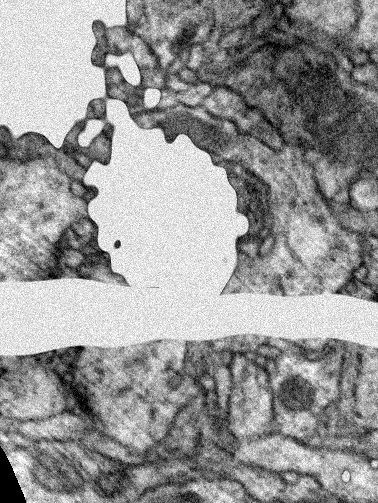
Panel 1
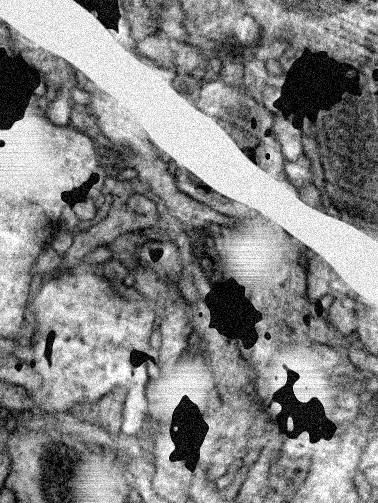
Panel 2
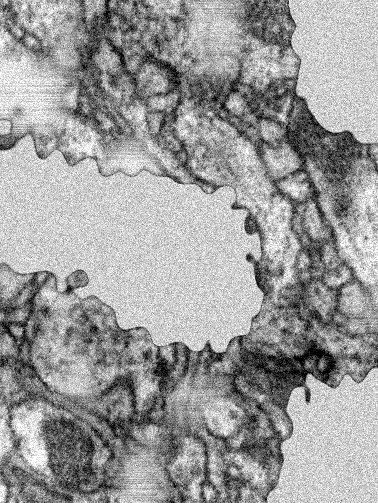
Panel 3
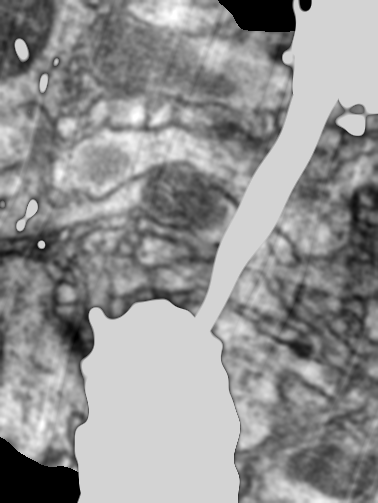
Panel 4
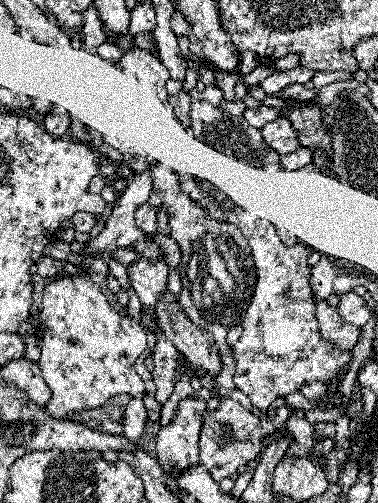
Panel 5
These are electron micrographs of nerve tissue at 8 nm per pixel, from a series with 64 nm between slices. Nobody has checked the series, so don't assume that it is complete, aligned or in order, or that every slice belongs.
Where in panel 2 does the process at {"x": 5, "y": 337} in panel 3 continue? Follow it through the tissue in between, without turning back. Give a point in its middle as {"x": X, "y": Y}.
{"x": 9, "y": 369}

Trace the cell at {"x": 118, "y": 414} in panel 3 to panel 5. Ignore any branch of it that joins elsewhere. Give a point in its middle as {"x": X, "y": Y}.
{"x": 108, "y": 419}

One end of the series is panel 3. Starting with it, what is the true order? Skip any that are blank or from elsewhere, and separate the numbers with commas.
3, 4, 2, 5, 1

